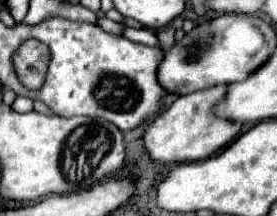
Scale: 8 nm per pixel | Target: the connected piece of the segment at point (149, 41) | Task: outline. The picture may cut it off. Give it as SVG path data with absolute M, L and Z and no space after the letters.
M125 27L125 29L123 29L123 37L131 39L131 41L137 41L137 43L143 43L143 45L159 47L155 33L153 33L153 31L149 31L149 29L135 29L135 27Z

